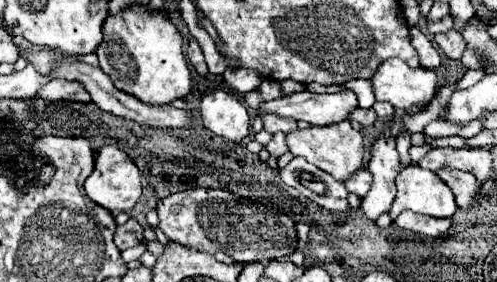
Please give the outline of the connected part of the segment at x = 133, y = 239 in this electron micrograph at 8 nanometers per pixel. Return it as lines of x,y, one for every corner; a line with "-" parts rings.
130,218
126,224
122,224
122,226
116,228
114,244
118,246
118,250
126,250
126,248
138,246
142,240
144,240
142,226
140,226
136,220
132,220
132,218

